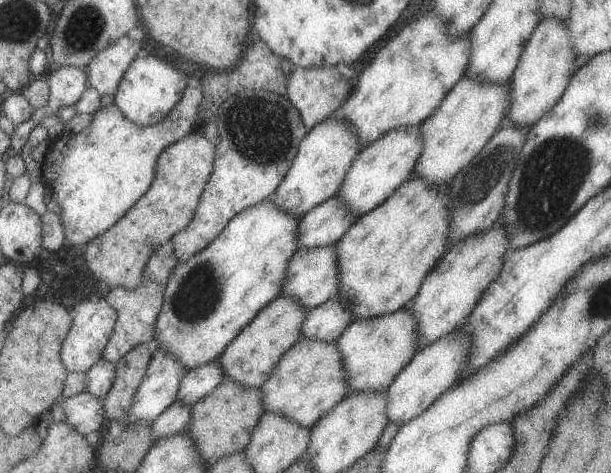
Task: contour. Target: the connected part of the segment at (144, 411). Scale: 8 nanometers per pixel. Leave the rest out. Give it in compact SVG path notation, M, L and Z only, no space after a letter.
M155 347L152 354L146 376L134 395L131 409L127 412L127 418L120 421L124 426L153 421L177 400L180 383L186 374L185 366L179 361L178 357L175 357L172 353L167 353L164 349Z

